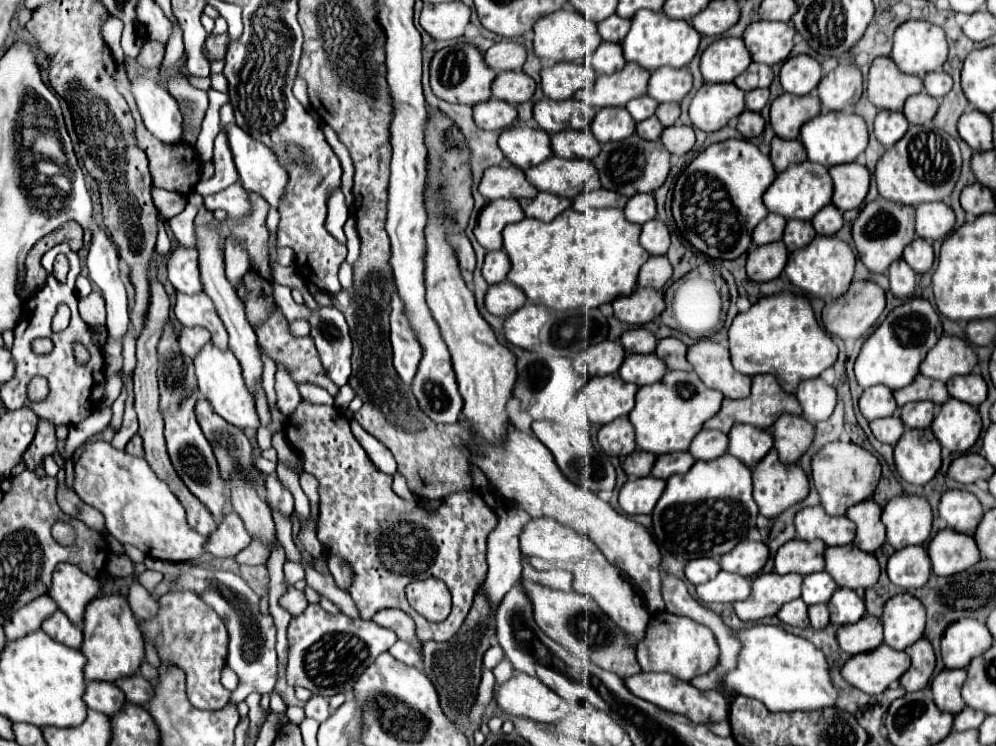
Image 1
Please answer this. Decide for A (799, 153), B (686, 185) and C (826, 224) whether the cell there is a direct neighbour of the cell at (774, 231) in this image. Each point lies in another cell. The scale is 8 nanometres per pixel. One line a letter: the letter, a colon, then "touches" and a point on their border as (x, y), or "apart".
A: apart
B: touches (755, 227)
C: apart

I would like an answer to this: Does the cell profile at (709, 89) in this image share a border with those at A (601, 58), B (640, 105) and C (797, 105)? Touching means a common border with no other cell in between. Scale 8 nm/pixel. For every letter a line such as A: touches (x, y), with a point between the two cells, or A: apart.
A: apart
B: apart
C: apart

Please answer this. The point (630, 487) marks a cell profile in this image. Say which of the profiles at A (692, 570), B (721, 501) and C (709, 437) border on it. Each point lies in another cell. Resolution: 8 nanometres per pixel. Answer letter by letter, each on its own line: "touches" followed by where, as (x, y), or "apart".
A: apart
B: touches (660, 497)
C: apart

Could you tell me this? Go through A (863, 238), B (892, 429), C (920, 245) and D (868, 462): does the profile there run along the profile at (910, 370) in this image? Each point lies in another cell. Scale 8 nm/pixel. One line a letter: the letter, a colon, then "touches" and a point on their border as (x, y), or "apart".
A: apart
B: apart
C: apart
D: apart

